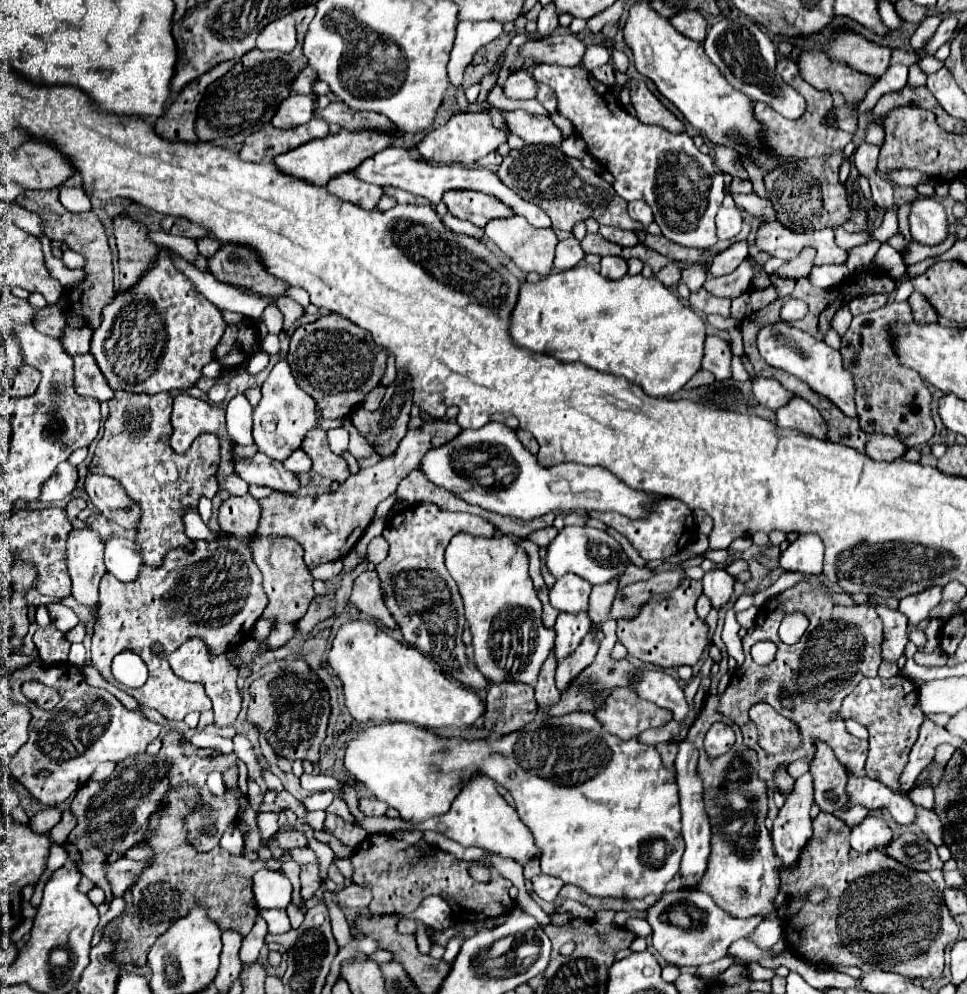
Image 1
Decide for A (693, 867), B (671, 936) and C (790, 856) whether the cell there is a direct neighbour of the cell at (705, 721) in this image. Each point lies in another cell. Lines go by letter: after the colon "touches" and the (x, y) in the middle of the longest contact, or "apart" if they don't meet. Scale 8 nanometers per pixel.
A: touches (707, 822)
B: touches (724, 910)
C: touches (773, 846)

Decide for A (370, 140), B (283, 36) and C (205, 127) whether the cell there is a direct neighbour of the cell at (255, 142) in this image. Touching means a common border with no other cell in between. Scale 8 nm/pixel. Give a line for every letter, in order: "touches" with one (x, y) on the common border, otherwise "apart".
A: touches (298, 146)
B: apart
C: touches (257, 127)

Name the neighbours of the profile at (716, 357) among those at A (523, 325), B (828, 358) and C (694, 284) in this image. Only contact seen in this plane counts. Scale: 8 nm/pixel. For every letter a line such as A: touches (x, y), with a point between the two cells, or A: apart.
A: touches (703, 351)
B: apart
C: apart

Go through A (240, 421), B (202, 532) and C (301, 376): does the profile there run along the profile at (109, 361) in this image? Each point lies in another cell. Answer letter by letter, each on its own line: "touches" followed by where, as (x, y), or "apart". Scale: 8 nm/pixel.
A: apart
B: apart
C: apart

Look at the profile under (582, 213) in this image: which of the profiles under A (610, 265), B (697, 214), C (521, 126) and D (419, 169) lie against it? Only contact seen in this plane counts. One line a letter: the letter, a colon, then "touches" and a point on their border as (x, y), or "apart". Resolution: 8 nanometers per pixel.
A: apart
B: touches (617, 193)
C: touches (542, 144)
D: touches (524, 198)

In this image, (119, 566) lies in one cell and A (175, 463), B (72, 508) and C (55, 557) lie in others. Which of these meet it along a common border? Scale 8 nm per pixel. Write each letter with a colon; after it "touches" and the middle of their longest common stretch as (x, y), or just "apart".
A: touches (140, 551)
B: apart
C: apart

